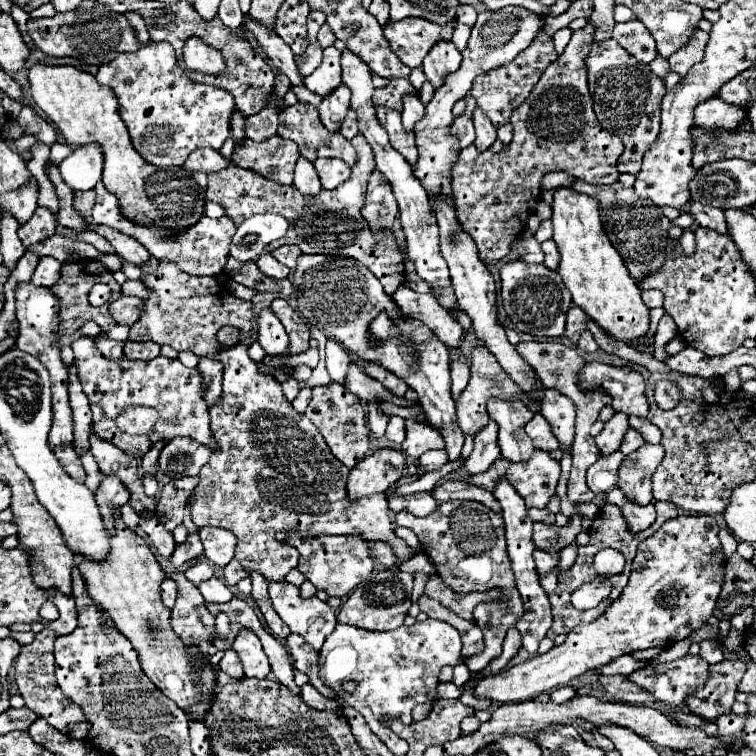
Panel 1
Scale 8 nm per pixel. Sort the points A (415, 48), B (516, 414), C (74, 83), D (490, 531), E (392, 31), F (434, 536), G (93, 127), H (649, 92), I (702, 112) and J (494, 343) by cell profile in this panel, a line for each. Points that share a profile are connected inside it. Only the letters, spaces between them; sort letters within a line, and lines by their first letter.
A E
B
C G
D F
H
I
J

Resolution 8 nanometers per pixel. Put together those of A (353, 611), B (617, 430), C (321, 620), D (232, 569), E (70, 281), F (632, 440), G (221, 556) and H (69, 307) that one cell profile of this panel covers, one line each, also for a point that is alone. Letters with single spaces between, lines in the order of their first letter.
A
B
C
D
E H
F
G

